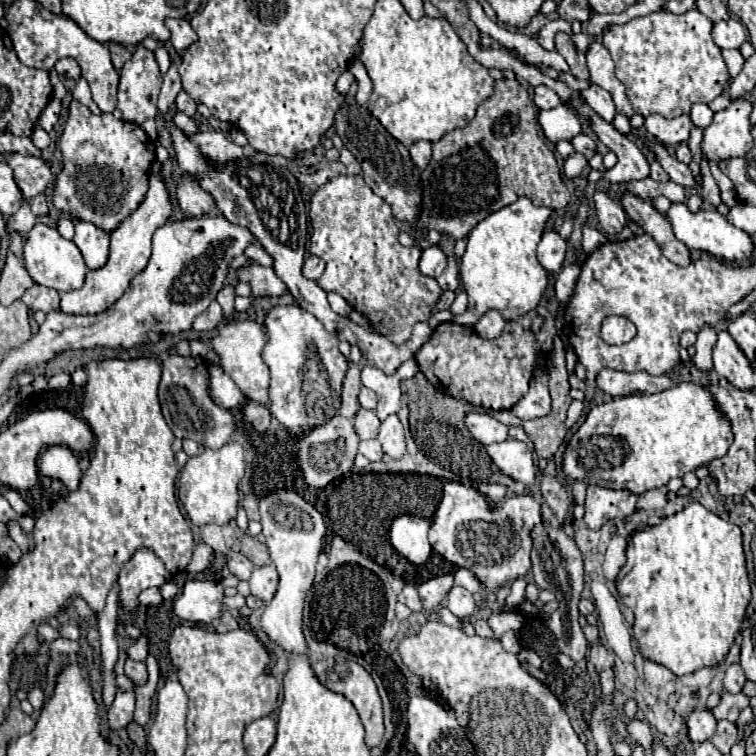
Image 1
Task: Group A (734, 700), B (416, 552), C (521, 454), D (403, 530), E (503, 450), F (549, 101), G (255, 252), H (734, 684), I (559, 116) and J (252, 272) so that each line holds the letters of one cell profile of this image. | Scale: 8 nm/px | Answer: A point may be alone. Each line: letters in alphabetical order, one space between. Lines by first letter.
A
B D
C E
F
G
H
I
J

